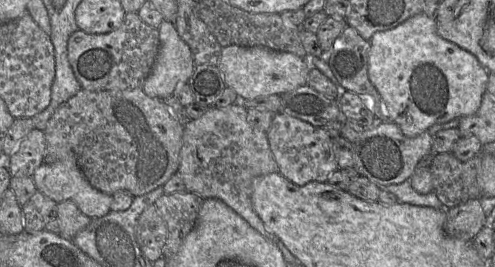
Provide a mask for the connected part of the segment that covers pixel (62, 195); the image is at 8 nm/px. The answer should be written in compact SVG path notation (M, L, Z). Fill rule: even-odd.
M69 152L60 160L54 162L43 162L33 174L36 189L56 203L67 200L73 201L80 211L90 217L99 218L107 215L111 211L112 196L103 193L91 186L82 173L77 159L73 152Z

